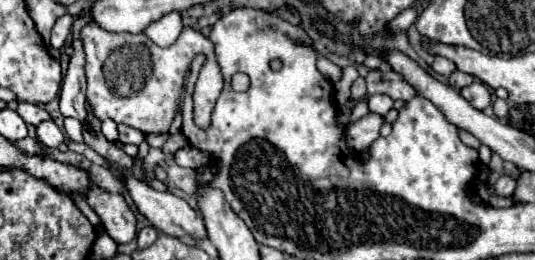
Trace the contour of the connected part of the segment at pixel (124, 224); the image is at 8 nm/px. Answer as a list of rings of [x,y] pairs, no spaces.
[[[92,186],[86,192],[86,200],[114,242],[128,244],[136,238],[136,218],[122,194],[112,194],[100,186]]]

